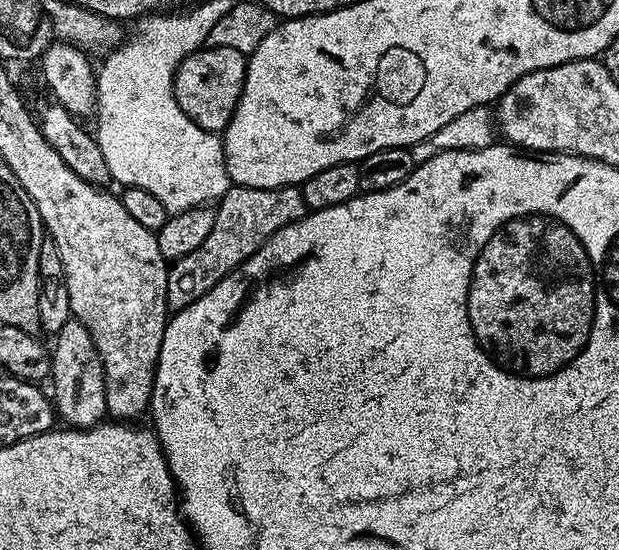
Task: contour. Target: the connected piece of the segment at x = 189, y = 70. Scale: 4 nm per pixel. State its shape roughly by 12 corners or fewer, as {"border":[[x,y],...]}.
{"border":[[209,48],[178,66],[178,106],[223,133],[240,101],[245,53]]}

